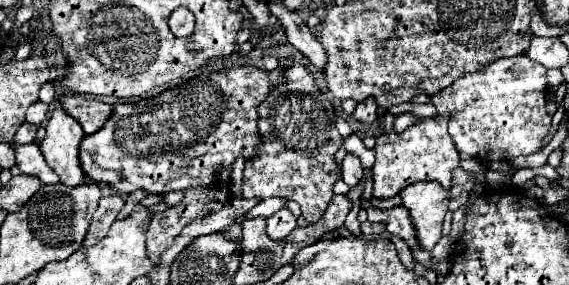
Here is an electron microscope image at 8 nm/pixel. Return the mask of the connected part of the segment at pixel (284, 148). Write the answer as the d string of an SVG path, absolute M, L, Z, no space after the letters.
M292 63L286 67L284 81L268 93L268 97L260 103L258 109L258 133L260 133L260 149L250 157L244 165L244 179L242 179L242 195L246 199L266 199L266 197L282 197L286 201L296 201L302 205L302 215L308 223L316 223L332 195L334 195L334 183L340 179L340 169L336 165L336 151L342 147L342 135L336 129L336 109L322 95L318 89L314 75L306 69L306 65Z

